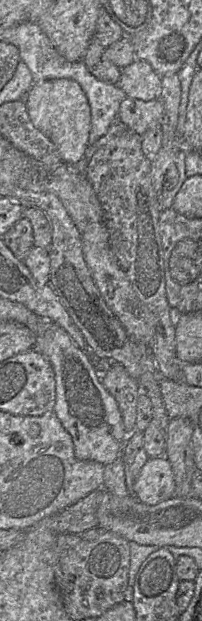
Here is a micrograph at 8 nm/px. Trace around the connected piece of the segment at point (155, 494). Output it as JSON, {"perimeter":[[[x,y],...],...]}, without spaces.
{"perimeter":[[[165,455],[148,459],[134,481],[133,492],[139,501],[148,505],[175,496],[173,469]]]}

